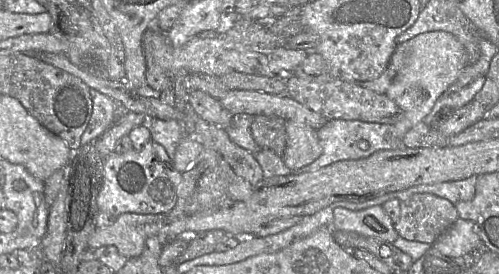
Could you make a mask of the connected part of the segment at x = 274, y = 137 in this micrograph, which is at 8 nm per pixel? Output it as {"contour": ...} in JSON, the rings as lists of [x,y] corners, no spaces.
{"contour":[[[256,115],[251,133],[260,149],[269,149],[282,156],[286,149],[286,120],[274,115]]]}

